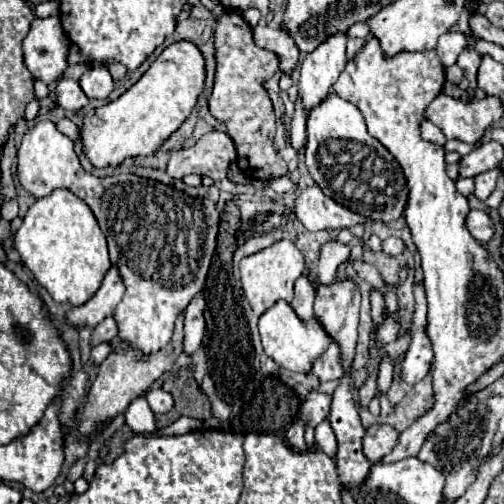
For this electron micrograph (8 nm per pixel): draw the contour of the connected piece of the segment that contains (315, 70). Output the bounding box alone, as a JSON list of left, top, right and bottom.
[299,32,347,110]

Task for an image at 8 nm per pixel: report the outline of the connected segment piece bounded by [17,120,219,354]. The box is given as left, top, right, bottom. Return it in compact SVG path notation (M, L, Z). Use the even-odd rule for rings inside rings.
M41 120L33 128L29 128L21 140L17 150L17 182L35 198L49 196L55 188L65 188L79 196L99 220L99 226L109 244L111 264L117 266L127 292L115 310L115 320L119 324L119 334L111 340L113 350L123 350L127 342L135 344L141 352L151 354L167 346L173 334L173 324L179 312L183 312L189 300L201 290L205 284L205 276L217 246L219 232L219 212L215 204L209 200L191 198L171 186L139 178L135 174L119 174L107 178L95 178L81 170L77 154L73 152L73 142L65 134L61 134L53 122Z

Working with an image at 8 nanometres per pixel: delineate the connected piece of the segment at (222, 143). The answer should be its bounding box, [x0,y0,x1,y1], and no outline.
[167,130,237,180]

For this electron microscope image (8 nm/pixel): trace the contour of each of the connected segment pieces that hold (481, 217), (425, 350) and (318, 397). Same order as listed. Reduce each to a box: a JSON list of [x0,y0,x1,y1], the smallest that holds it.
[[465,210,495,244],[403,284,433,384],[299,390,331,426]]

